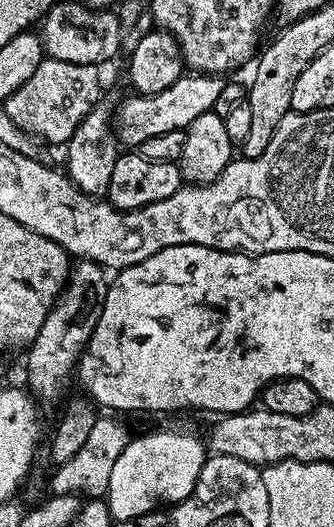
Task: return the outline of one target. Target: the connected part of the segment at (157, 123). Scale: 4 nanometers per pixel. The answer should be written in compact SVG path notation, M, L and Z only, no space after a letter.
M181 74L178 82L162 90L162 94L128 94L128 97L114 108L114 131L117 141L125 149L136 150L142 142L147 142L157 134L166 134L179 128L188 129L194 118L212 111L214 102L218 102L218 94L222 94L224 83L225 77L220 74Z

